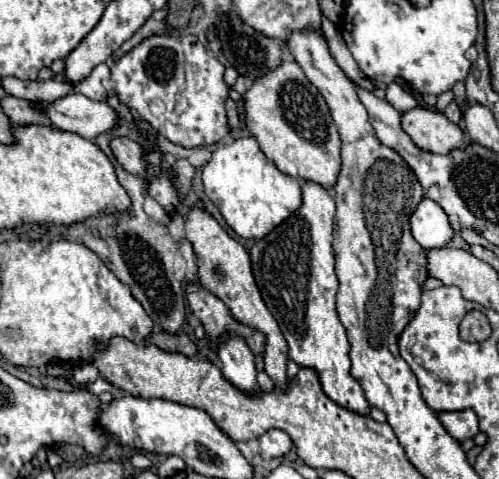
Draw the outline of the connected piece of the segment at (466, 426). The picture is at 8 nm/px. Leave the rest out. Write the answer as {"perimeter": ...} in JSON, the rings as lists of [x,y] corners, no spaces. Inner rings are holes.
{"perimeter":[[[471,409],[453,411],[453,413],[439,413],[439,421],[447,429],[447,433],[457,441],[465,441],[465,439],[475,437],[479,433],[477,415]]]}

